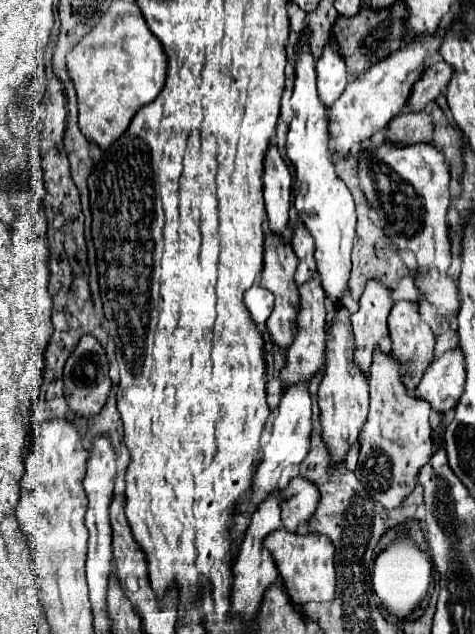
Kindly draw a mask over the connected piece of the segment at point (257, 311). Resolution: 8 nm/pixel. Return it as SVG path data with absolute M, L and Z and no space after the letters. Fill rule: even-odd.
M252 285L252 289L248 289L244 295L244 303L246 303L246 309L250 311L250 319L254 321L254 325L262 327L268 315L272 313L272 293L268 293L266 289L260 289L258 285Z

